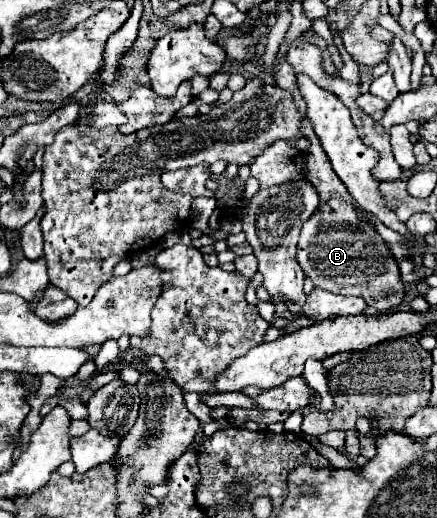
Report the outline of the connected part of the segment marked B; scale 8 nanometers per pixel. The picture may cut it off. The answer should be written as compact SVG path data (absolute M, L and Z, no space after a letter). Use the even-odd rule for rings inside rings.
M332 196L326 204L320 204L318 210L304 222L296 260L300 262L304 274L312 280L314 288L322 288L332 294L358 296L370 306L386 300L386 310L404 302L404 282L390 248L360 208L340 196Z

